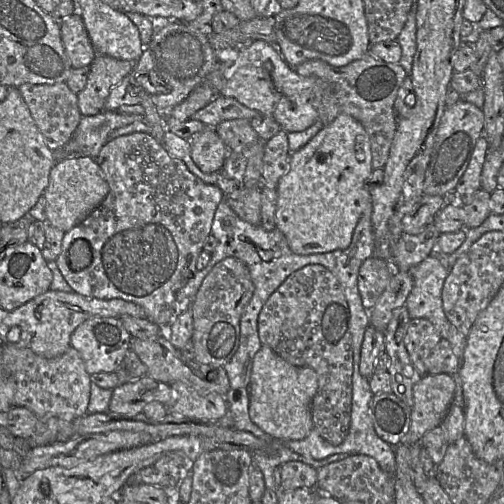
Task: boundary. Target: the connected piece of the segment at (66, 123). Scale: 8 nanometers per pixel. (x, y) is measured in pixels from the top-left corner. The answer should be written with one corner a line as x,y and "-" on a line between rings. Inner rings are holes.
65,82
52,85
25,83
18,87
18,91
49,149
57,151
63,148
72,138
82,118
77,94
73,93

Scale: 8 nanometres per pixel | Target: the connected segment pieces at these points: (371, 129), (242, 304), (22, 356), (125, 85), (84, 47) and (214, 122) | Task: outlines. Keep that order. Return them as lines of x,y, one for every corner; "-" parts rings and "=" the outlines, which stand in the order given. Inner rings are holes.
367,52
362,58
342,67
334,67
325,61
312,59
293,68
301,76
317,77
330,85
330,91
323,94
317,109
318,120
328,125
339,114
348,114
360,122
369,136
372,168
383,169
389,158
396,131
394,101
407,76
400,64
384,62
=
234,257
218,262
204,278
191,303
193,317
192,341
199,364
225,366
240,343
240,319
254,292
247,266
=
3,344
2,364
8,378
13,383
14,406
25,407
40,418
59,417
68,421
78,420
87,413
91,375
86,371
80,353
72,346
62,355
46,359
36,355
31,349
20,348
13,344
=
144,46
131,72
110,91
103,111
117,111
122,105
140,104
146,95
166,91
165,81
156,72
153,53
148,46
=
75,11
59,25
61,39
72,68
90,67
97,52
89,39
80,13
=
218,95
189,119
199,120
206,125
206,128
215,129
225,120
240,118
251,120
259,114
257,110
246,107
235,98

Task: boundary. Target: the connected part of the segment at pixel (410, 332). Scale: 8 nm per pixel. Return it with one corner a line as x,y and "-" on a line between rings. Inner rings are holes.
425,318
411,319
404,337
410,359
421,376
427,374
426,360
441,340
434,325

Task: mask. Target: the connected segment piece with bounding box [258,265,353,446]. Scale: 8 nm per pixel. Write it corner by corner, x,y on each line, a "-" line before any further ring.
306,265
290,274
263,305
258,316
258,335
262,345
270,347
288,363
314,369
318,380
311,404
314,429
330,444
340,445
348,435
351,421
353,349
350,310
336,277
322,265

